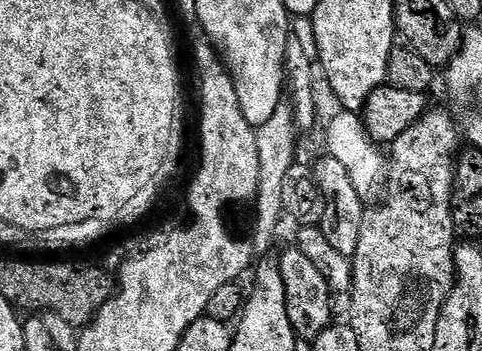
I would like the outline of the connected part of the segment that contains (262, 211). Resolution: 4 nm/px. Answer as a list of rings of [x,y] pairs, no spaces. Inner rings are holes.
[[[283,101],[276,107],[275,114],[268,122],[257,126],[255,130],[257,157],[259,161],[257,193],[254,200],[256,219],[250,245],[253,254],[258,257],[267,256],[267,253],[276,237],[281,217],[284,217],[283,183],[288,171],[296,163],[296,137],[298,129],[294,121],[294,112],[289,102]]]

